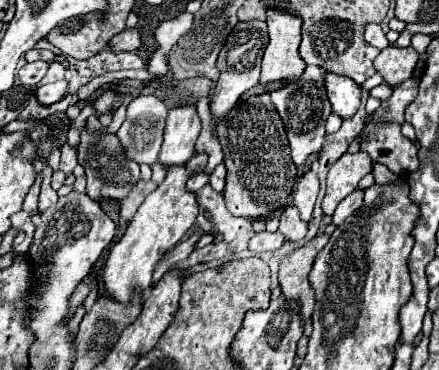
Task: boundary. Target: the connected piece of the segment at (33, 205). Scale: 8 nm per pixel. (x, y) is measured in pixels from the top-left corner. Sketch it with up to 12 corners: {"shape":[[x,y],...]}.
{"shape":[[39,182],[33,184],[23,200],[23,210],[37,216]]}

